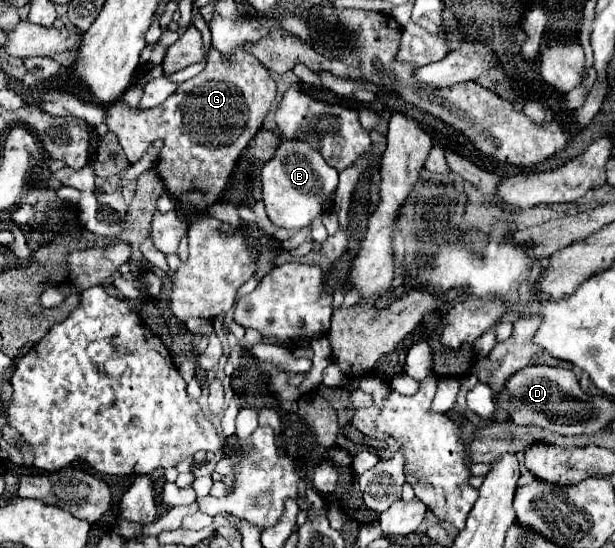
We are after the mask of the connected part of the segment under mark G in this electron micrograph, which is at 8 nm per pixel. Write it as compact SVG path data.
M212 49L204 71L180 83L178 91L158 107L138 111L124 103L124 99L100 107L106 111L106 125L118 137L130 163L140 161L160 137L164 147L156 161L156 173L166 191L182 209L206 211L226 195L232 171L242 151L260 131L272 101L274 79L254 55L242 53L234 63L222 63L218 51Z

